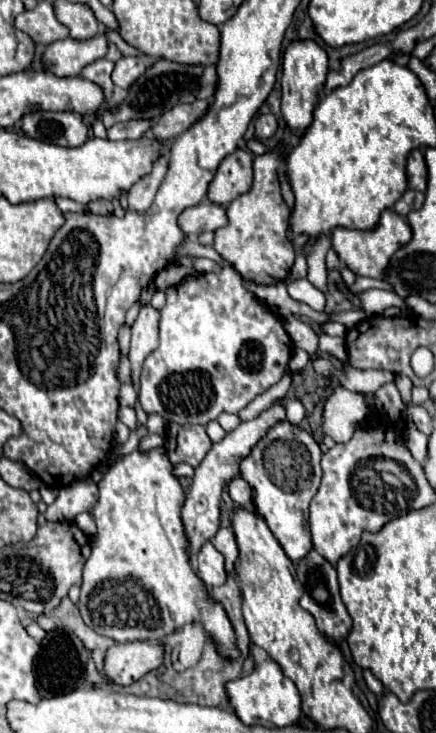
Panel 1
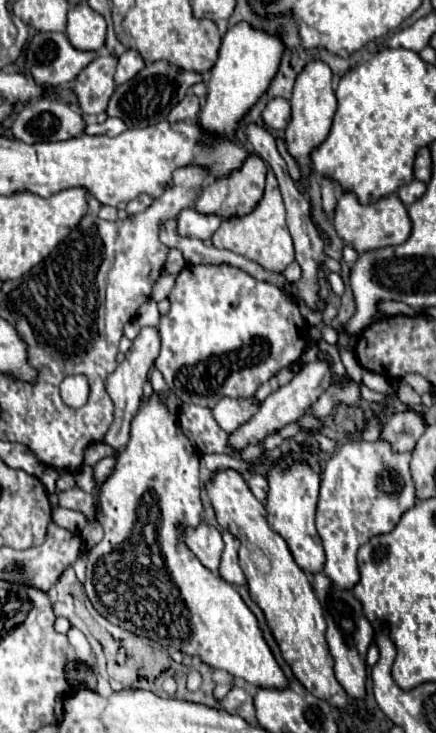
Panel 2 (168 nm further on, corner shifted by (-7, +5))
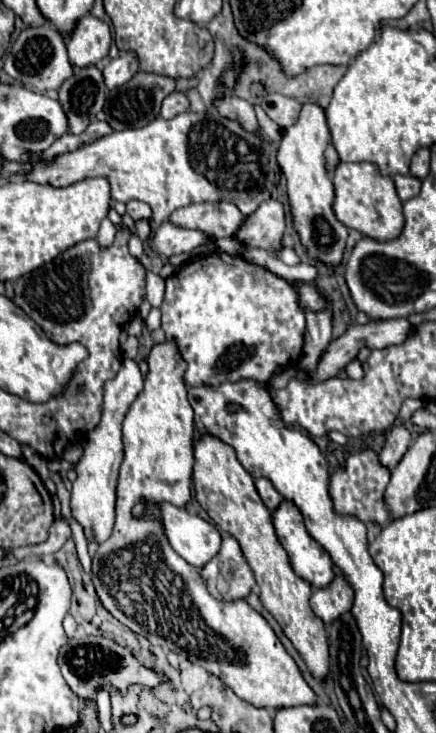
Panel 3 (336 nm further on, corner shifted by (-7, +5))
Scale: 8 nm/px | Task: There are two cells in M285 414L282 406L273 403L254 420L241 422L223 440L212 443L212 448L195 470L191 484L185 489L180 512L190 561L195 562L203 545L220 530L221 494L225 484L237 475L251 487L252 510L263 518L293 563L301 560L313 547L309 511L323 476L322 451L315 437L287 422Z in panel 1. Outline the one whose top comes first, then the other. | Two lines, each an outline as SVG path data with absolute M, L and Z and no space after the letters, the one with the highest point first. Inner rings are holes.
M273 403L267 410L259 414L254 420L241 422L239 427L229 432L220 442L212 443L207 455L195 470L191 484L185 489L185 496L180 516L183 523L185 538L187 538L187 552L190 561L195 562L197 554L205 543L210 542L217 534L221 517L221 500L225 484L233 477L240 475L239 465L241 460L250 454L250 449L265 436L266 429L280 420L285 420L286 410Z
M280 420L266 429L265 436L257 441L239 465L240 477L251 487L252 510L263 518L293 563L301 560L313 547L309 511L323 476L319 447L307 430Z

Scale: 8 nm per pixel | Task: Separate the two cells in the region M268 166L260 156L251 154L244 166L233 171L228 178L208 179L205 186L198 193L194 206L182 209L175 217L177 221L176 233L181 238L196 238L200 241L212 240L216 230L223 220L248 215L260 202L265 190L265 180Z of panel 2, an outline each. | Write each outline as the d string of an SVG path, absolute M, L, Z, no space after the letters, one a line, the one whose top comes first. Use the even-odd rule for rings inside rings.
M252 153L246 159L244 166L233 171L228 178L208 179L198 193L194 204L195 210L205 215L218 215L222 220L248 215L263 197L267 172L268 166L265 160Z
M194 206L182 209L175 217L176 233L181 238L196 238L200 241L212 240L223 220L218 215L205 215L196 211Z

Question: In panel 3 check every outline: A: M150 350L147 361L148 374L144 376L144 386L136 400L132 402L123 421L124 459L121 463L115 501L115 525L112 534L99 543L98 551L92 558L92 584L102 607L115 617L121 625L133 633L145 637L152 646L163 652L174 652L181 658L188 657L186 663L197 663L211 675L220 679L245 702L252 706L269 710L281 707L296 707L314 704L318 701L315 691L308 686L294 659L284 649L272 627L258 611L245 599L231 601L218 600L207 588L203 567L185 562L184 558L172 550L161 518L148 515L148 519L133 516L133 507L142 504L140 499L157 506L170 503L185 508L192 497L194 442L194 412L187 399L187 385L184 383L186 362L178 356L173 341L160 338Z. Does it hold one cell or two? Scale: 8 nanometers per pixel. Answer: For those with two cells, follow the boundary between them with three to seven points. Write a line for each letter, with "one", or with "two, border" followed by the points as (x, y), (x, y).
A: one

